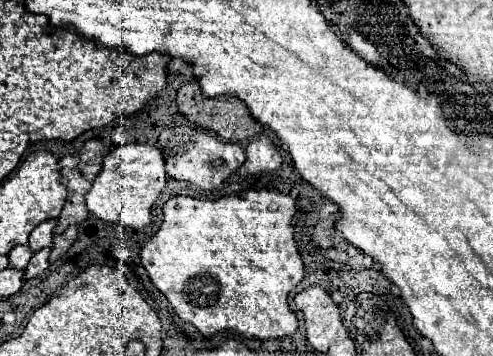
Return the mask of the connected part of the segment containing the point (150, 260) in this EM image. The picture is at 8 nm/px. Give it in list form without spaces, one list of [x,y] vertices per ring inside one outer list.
[[[266,188],[217,200],[173,196],[163,206],[163,222],[157,234],[141,248],[141,264],[151,282],[171,302],[175,314],[193,324],[205,338],[223,330],[235,330],[243,338],[257,340],[283,338],[297,330],[297,318],[289,310],[287,296],[303,278],[303,260],[293,238],[297,213],[291,196]]]

